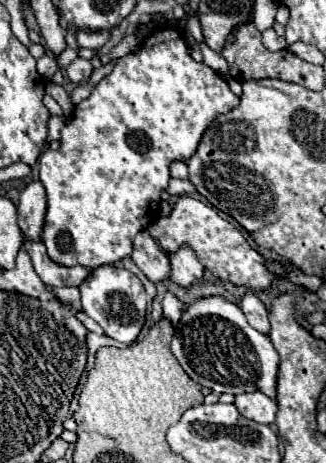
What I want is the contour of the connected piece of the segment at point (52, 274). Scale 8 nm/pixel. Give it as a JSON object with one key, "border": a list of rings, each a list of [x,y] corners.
{"border":[[[25,241],[23,247],[27,249],[27,253],[33,259],[33,267],[37,271],[37,275],[41,277],[41,281],[45,285],[51,287],[65,287],[65,285],[81,285],[85,281],[85,277],[91,275],[91,269],[85,269],[83,265],[75,265],[75,267],[63,267],[55,261],[49,259],[45,245],[33,243],[33,241]]]}

